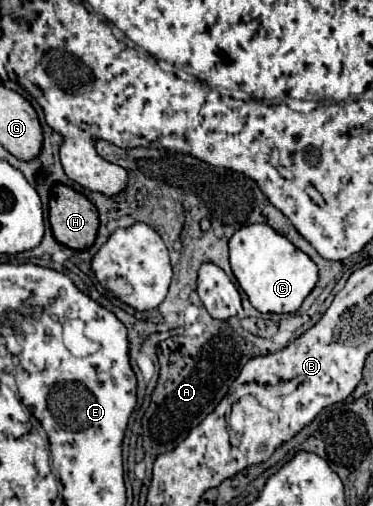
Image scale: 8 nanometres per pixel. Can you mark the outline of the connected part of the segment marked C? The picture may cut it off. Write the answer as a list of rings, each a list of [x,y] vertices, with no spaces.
[[[248,224],[232,234],[230,266],[240,288],[258,312],[296,312],[318,282],[318,268],[310,256],[300,252],[300,248],[274,228],[268,228],[268,224]]]

